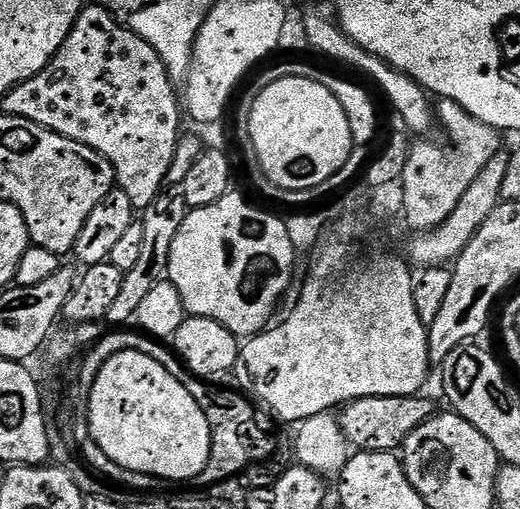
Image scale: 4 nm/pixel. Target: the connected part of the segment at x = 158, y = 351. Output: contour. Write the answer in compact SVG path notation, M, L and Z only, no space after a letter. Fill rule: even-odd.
M143 333L136 334L136 351L154 357L154 361L164 359L164 368L186 385L188 391L196 391L194 401L206 413L206 421L210 421L212 448L210 461L206 469L202 469L198 483L204 489L212 489L215 483L224 483L235 475L240 475L251 463L260 463L272 455L272 439L264 432L260 419L256 416L257 408L251 398L245 397L239 390L223 391L220 387L211 387L211 382L205 381L198 375L193 375L179 358L163 342L157 341Z

